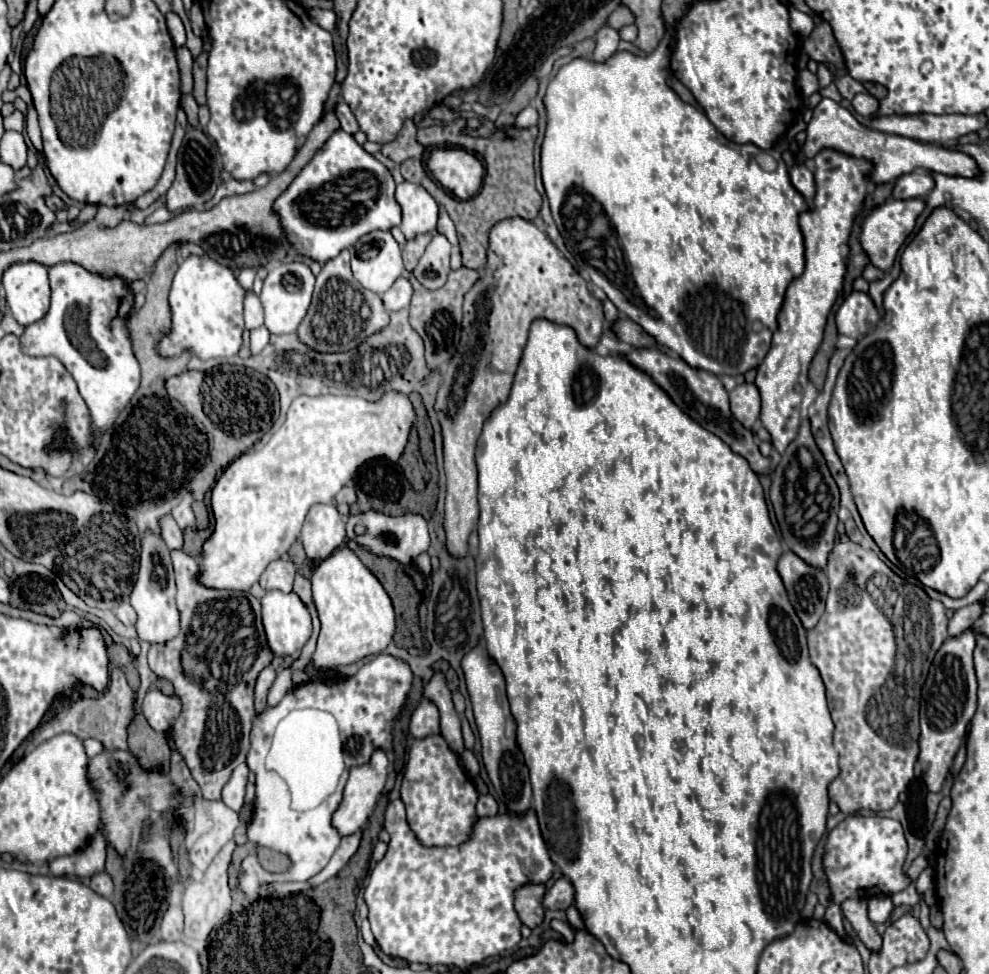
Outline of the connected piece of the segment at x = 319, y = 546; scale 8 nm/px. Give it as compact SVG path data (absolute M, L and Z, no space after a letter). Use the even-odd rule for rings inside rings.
M313 504L305 516L301 542L311 560L321 562L345 544L345 522L333 504Z

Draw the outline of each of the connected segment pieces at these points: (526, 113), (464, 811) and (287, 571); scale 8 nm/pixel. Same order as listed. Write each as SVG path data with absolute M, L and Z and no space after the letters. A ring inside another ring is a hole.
M531 106L523 108L515 118L517 128L529 128L529 126L535 126L535 124L537 124L537 110L531 108Z
M433 734L421 740L415 740L409 752L409 762L403 774L403 784L401 784L401 800L407 806L407 822L411 830L417 834L421 844L425 846L459 846L469 840L473 824L477 822L475 814L475 804L477 804L479 792L473 786L473 782L467 778L459 764L459 756L447 746L441 734Z
M281 558L275 560L267 566L267 570L261 574L261 586L265 590L281 590L281 592L291 592L293 588L293 576L295 576L295 566L293 562Z

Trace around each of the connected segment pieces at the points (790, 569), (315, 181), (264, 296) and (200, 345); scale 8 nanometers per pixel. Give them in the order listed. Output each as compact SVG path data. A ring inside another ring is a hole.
M789 550L779 558L777 570L783 578L797 616L801 618L805 630L811 630L825 612L825 598L829 590L827 574L807 566L807 562Z
M337 130L307 162L307 166L295 176L287 190L273 202L273 212L279 216L279 224L287 236L287 242L299 256L307 256L319 264L335 258L341 250L353 246L363 234L371 230L391 230L401 222L401 210L395 202L395 182L391 172L375 160L355 138L343 130Z
M303 262L277 264L275 268L269 270L269 274L263 282L259 300L265 308L265 326L271 334L291 334L297 330L297 326L301 324L301 320L307 314L307 308L311 304L313 284L315 284L315 276L311 274L309 266Z
M189 256L179 264L169 292L171 330L157 344L161 358L177 358L183 352L199 360L235 356L241 348L243 326L243 298L245 290L239 286L233 270L203 256Z

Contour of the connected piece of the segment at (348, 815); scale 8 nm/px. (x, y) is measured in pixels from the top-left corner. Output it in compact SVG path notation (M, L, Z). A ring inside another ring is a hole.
M377 750L369 764L363 764L363 766L357 766L357 768L351 768L351 774L349 774L349 780L345 784L345 790L343 790L343 800L341 800L341 806L333 812L333 820L331 824L337 828L339 836L345 838L345 836L351 836L355 832L359 832L365 824L367 824L367 818L369 814L373 812L383 788L385 788L385 780L387 780L387 768L389 768L389 762L387 762L387 756L385 752Z

